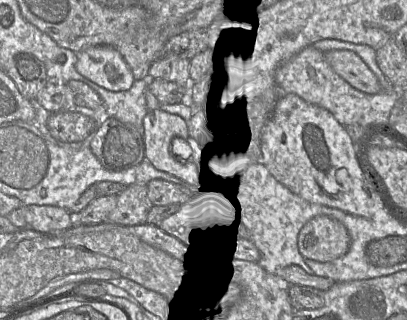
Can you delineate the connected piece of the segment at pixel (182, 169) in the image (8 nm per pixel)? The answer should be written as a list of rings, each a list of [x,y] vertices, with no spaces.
[[[161,108],[148,110],[143,120],[143,128],[146,158],[155,168],[176,178],[198,179],[209,176],[205,171],[204,164],[198,158],[182,158],[172,151],[172,140],[175,137],[189,137],[192,133],[186,119],[180,115],[166,112]]]

